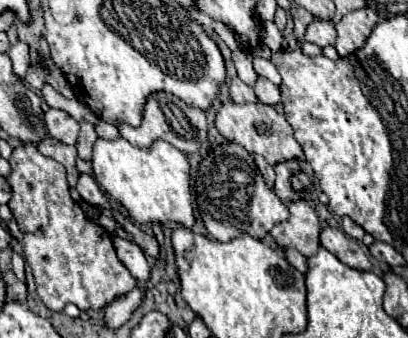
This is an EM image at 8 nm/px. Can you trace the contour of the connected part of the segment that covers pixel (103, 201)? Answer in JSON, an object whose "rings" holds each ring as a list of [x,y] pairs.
{"rings":[[[80,174],[80,180],[78,180],[76,190],[80,192],[80,196],[82,196],[88,204],[100,206],[100,208],[108,208],[108,210],[112,208],[106,192],[100,188],[100,184],[94,180],[92,174]]]}

